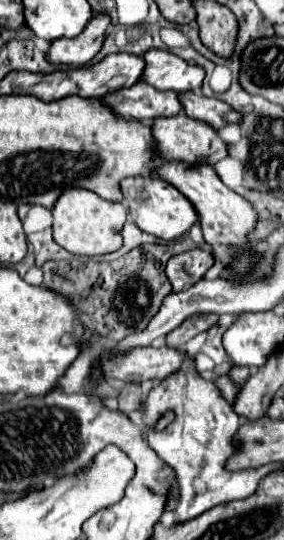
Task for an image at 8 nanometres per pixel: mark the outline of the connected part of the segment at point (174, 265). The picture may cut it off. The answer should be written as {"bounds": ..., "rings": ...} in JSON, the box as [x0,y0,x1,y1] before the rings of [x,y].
{"bounds":[165,248,213,292],"rings":[[[203,248],[173,256],[165,268],[173,292],[181,292],[183,288],[189,288],[191,284],[199,282],[205,276],[205,272],[213,266],[213,262],[213,252]]]}

